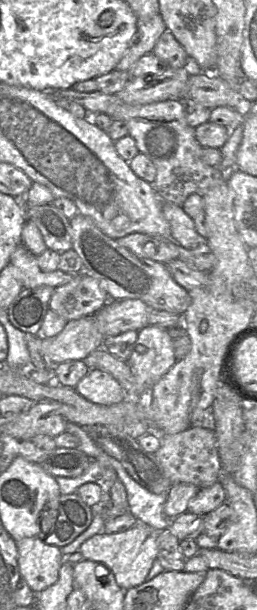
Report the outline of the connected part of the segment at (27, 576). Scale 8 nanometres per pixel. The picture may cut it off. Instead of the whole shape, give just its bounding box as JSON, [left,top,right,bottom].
[17,537,64,594]

